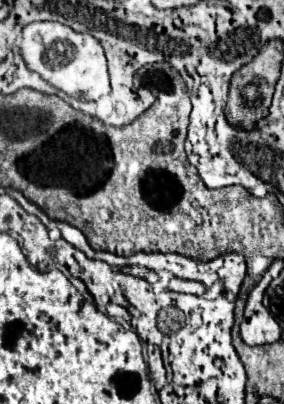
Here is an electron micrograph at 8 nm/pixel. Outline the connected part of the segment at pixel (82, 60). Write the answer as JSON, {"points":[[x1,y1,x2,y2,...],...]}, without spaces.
{"points":[[32,22,22,30,22,58,46,82,78,100,98,100,110,94,106,56,100,40,60,22]]}

